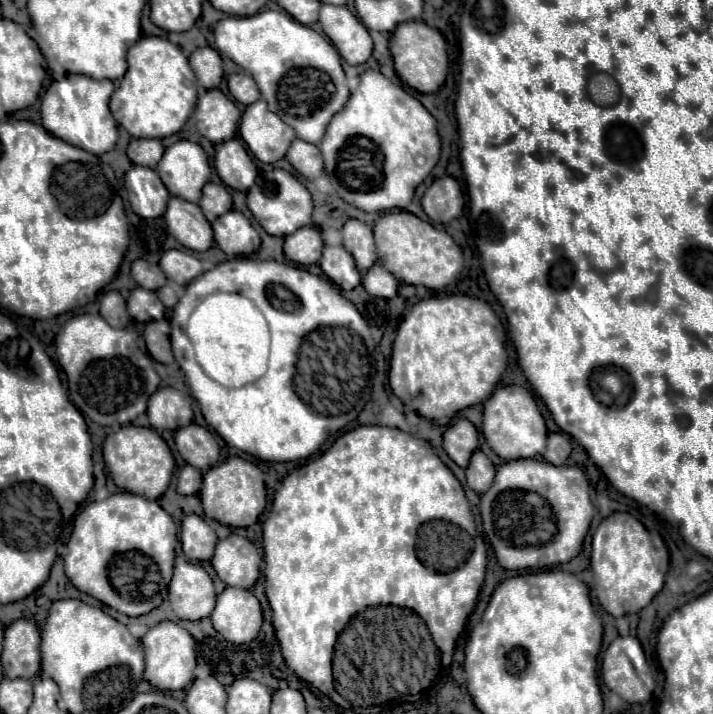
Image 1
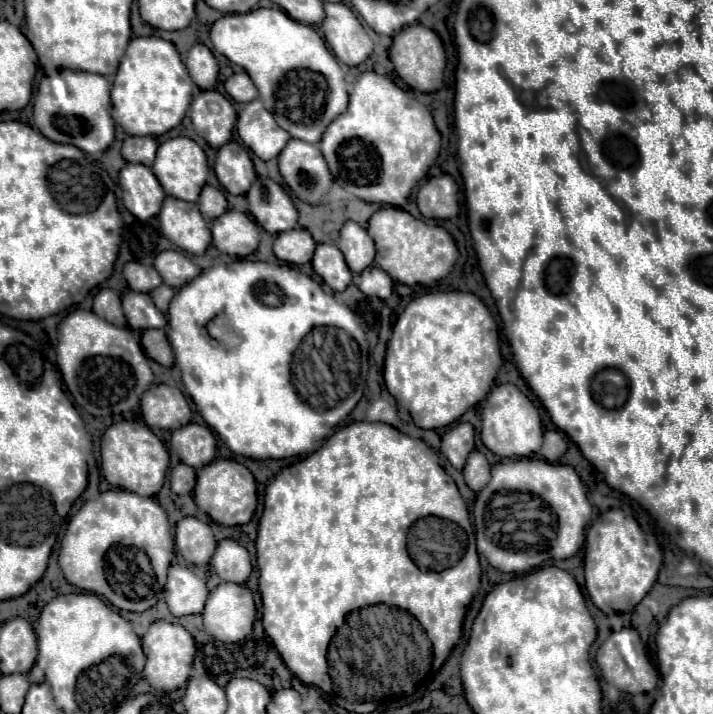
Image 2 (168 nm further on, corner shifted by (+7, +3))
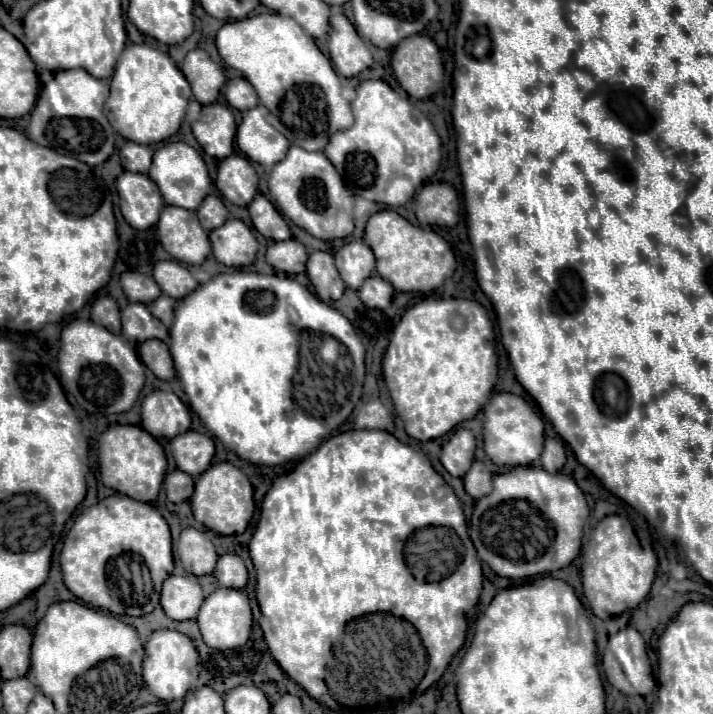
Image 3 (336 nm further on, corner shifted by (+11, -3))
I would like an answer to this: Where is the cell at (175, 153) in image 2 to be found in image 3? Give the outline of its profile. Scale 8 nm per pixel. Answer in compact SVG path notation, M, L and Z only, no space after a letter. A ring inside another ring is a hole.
M172 142L172 144L158 148L154 152L148 176L156 182L166 204L180 206L186 210L196 210L200 206L200 202L208 196L208 188L210 188L208 168L206 168L202 156L198 154L198 150L194 150L186 142Z

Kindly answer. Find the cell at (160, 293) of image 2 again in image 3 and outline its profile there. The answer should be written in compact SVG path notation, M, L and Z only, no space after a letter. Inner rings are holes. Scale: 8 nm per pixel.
M162 294L156 302L148 304L148 310L150 310L166 328L170 328L172 318L174 318L174 304L176 304L174 298L168 298L168 296Z

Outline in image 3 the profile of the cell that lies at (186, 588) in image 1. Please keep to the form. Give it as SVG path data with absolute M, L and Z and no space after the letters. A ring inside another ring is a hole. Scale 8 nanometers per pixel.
M172 574L166 578L160 594L160 604L168 618L192 620L196 618L202 602L204 602L204 594L194 576Z

